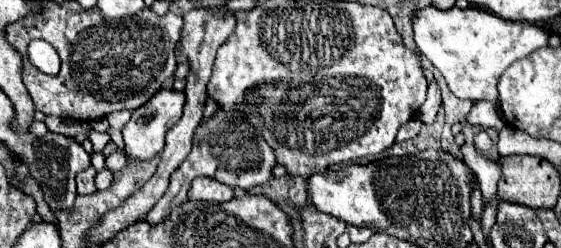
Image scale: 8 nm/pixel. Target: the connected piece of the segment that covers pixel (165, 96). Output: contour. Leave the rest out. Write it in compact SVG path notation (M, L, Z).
M162 88L160 92L156 92L156 96L152 96L152 100L148 100L148 104L144 104L144 108L136 108L136 112L132 112L130 122L122 128L124 154L130 160L138 160L138 162L152 160L156 154L160 154L164 148L166 132L182 116L182 106L184 106L184 92L176 92L172 88Z

